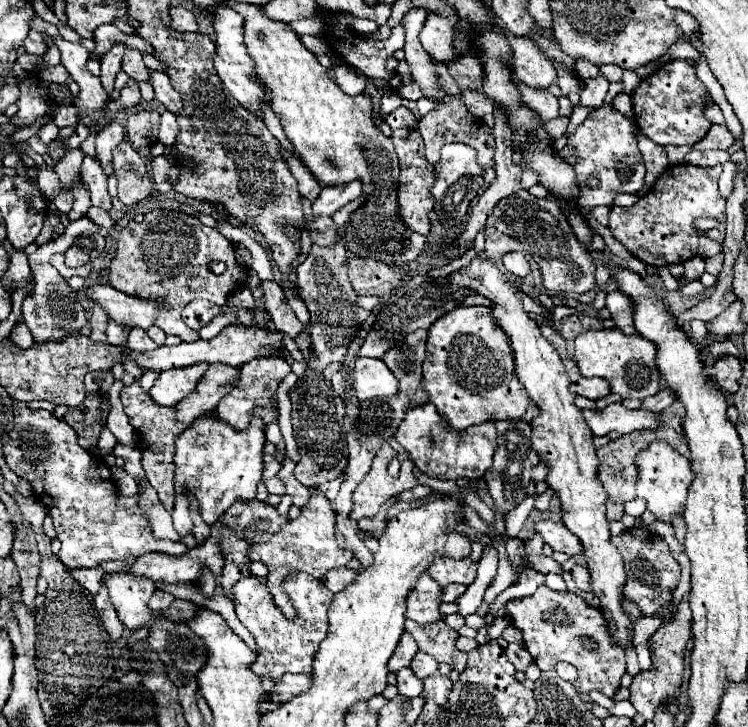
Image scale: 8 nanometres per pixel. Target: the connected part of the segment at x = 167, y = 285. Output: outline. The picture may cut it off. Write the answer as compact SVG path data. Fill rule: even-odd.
M151 209L147 213L147 223L129 221L117 239L117 253L113 259L115 261L111 261L109 267L109 283L115 289L143 299L165 297L173 301L173 307L161 311L157 325L161 325L167 335L179 336L182 341L199 339L197 331L189 329L181 319L181 311L189 301L207 299L215 305L223 305L227 295L247 279L247 269L235 261L233 245L219 231L205 227L193 215L173 209ZM213 261L227 263L223 277L209 271L209 263Z

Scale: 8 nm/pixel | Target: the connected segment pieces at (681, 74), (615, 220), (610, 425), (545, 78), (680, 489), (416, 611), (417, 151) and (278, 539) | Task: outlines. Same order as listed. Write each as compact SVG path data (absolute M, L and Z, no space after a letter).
M667 61L653 75L641 79L635 87L633 99L633 117L639 131L655 141L657 145L695 145L701 141L711 127L711 123L701 113L701 101L707 97L707 89L697 79L693 63L689 61Z
M677 165L671 167L653 189L643 195L631 207L613 207L609 215L609 229L637 259L647 265L661 267L673 263L685 263L697 255L697 229L695 221L701 217L711 217L719 221L719 227L709 229L705 235L721 241L725 237L725 201L717 191L717 179L721 175L721 165L715 167L695 167L695 165Z
M611 403L603 411L583 409L583 417L593 435L607 435L611 431L631 433L635 429L655 429L661 423L659 415L641 409L627 411L621 403Z
M505 31L511 47L513 47L513 71L519 83L529 85L531 89L547 91L549 85L557 83L557 73L551 61L543 57L543 53L533 45L527 37L515 37Z
M665 441L651 443L645 451L641 451L635 457L639 465L639 477L637 477L637 497L647 501L647 509L657 517L657 521L673 525L673 521L683 513L687 489L693 481L691 465L687 457L679 455L673 447L669 447Z
M421 573L419 581L415 583L415 589L407 595L407 617L425 625L435 623L443 615L439 613L441 605L441 587L427 575Z
M399 107L395 111L391 111L385 121L389 123L393 135L393 145L399 157L399 167L401 167L401 177L399 177L399 209L401 209L401 217L405 221L405 225L421 235L429 235L431 231L431 221L429 221L429 213L433 211L435 199L431 197L431 185L435 181L435 169L431 163L427 163L425 159L425 149L423 149L423 139L419 137L419 119L413 115L413 111L409 111L407 107Z
M309 489L309 491L311 491L309 503L301 509L301 515L297 519L287 521L275 535L269 537L269 541L255 543L249 547L249 559L261 561L263 565L267 565L269 574L266 580L269 591L275 597L275 603L279 605L279 609L285 613L285 617L295 617L295 609L287 601L287 594L281 585L291 571L305 571L317 579L325 579L325 573L329 569L347 565L351 559L351 551L339 549L339 543L335 541L335 529L333 529L335 513L329 499L319 489Z

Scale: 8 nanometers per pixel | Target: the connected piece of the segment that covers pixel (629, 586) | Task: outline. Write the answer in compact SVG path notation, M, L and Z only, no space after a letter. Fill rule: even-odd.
M639 527L627 529L625 533L611 537L611 541L619 549L627 573L623 595L635 601L645 615L655 615L661 609L661 605L671 599L671 591L679 585L679 577L681 577L681 567L673 559L669 545L657 533Z

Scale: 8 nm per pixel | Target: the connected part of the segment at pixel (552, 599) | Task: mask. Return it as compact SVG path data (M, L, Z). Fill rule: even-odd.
M541 585L529 597L507 601L505 609L511 615L511 623L523 633L525 647L533 655L541 671L551 671L559 661L567 661L579 671L579 677L575 681L575 689L579 693L587 695L591 691L599 691L607 697L615 695L621 675L625 673L625 649L619 649L619 645L611 645L611 641L607 641L607 629L603 613L599 613L599 609L589 607L575 593L559 593L545 585ZM583 635L591 637L597 643L595 653L581 647L579 639Z

